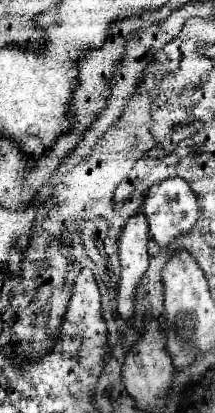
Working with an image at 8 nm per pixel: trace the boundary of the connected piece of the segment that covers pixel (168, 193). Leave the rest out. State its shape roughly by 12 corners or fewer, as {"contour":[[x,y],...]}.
{"contour":[[180,177],[150,187],[150,237],[168,247],[190,233],[198,203]]}

